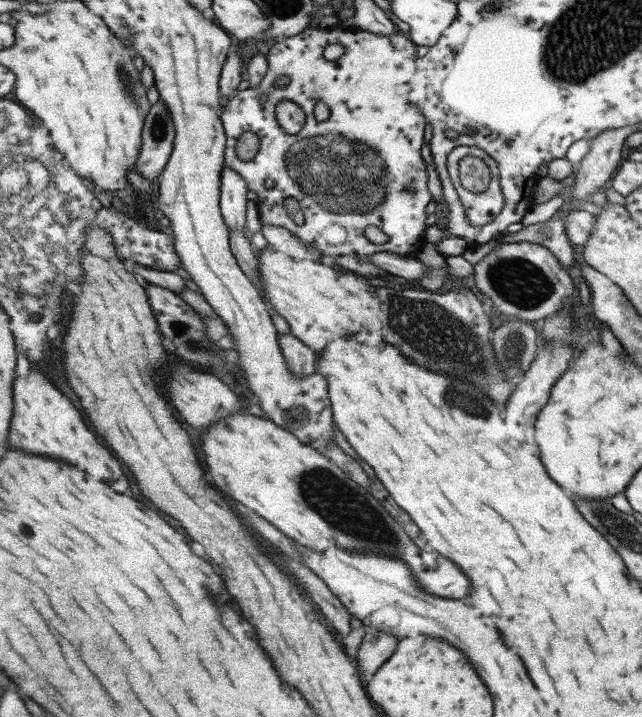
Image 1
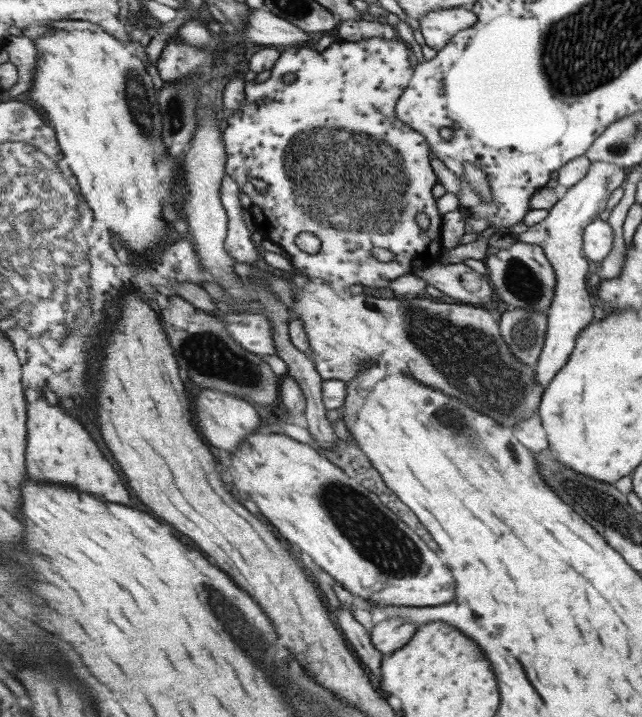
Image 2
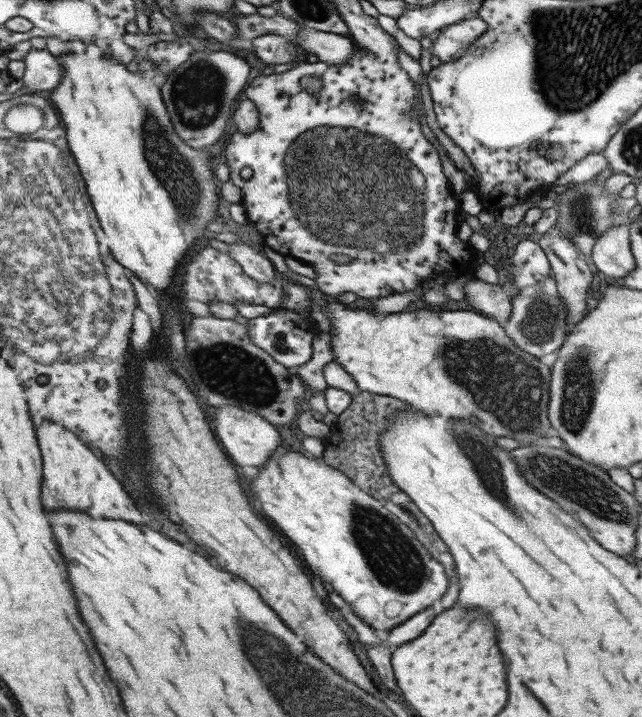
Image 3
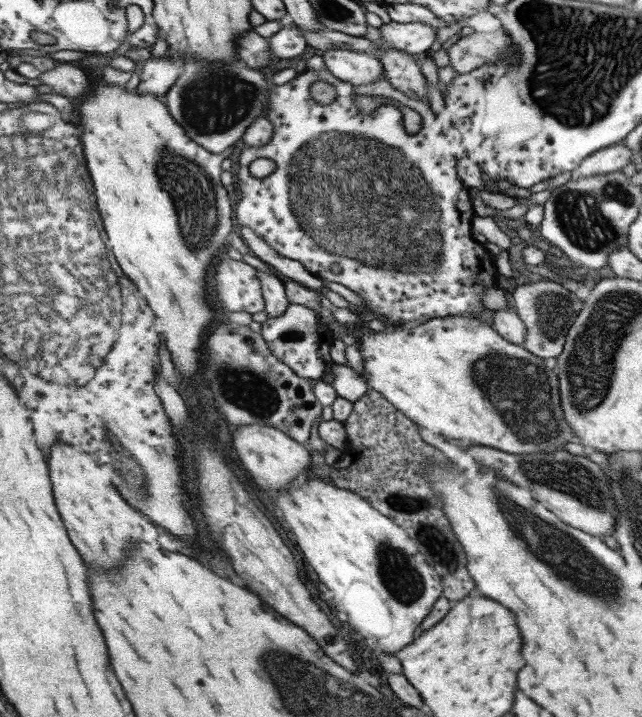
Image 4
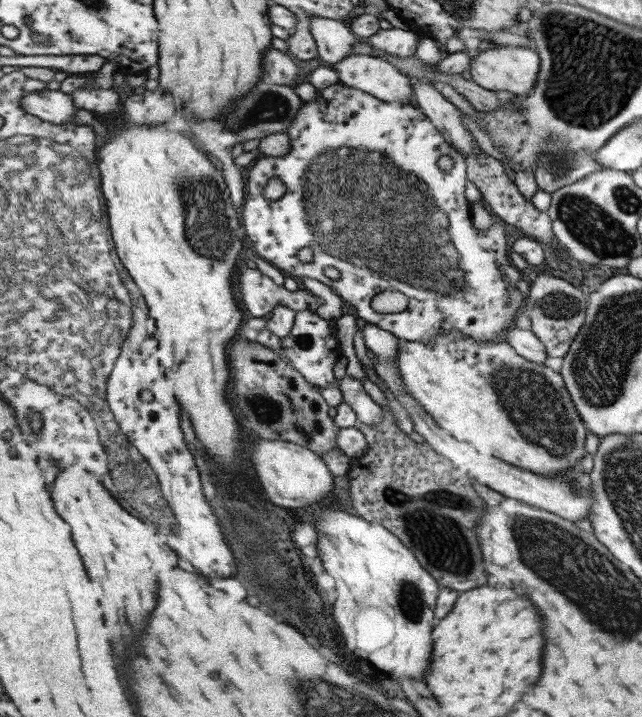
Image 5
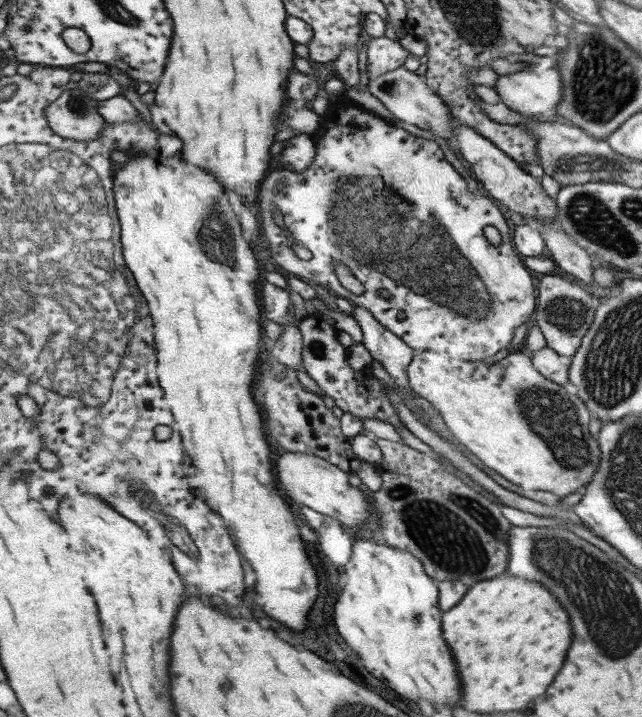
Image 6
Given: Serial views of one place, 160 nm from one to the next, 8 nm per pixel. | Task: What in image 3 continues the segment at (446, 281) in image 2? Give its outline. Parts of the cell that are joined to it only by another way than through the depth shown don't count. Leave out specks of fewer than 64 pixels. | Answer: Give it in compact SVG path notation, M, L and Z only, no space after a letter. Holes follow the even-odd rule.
M471 276L464 286L464 294L466 302L475 310L497 319L503 326L510 320L512 297L503 295L503 288L499 284L489 284Z

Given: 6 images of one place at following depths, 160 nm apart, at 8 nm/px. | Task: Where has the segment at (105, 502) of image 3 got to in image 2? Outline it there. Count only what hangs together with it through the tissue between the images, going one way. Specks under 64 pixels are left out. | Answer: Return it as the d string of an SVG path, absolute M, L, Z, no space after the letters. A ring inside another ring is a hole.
M40 396L28 402L28 448L27 464L29 476L41 482L55 482L55 484L69 484L79 486L85 492L93 492L97 496L105 496L107 500L129 502L129 490L121 482L119 472L113 464L105 458L97 442L91 434L79 426L79 420L69 414L69 410L61 408L55 399ZM53 400L53 402L49 402Z

